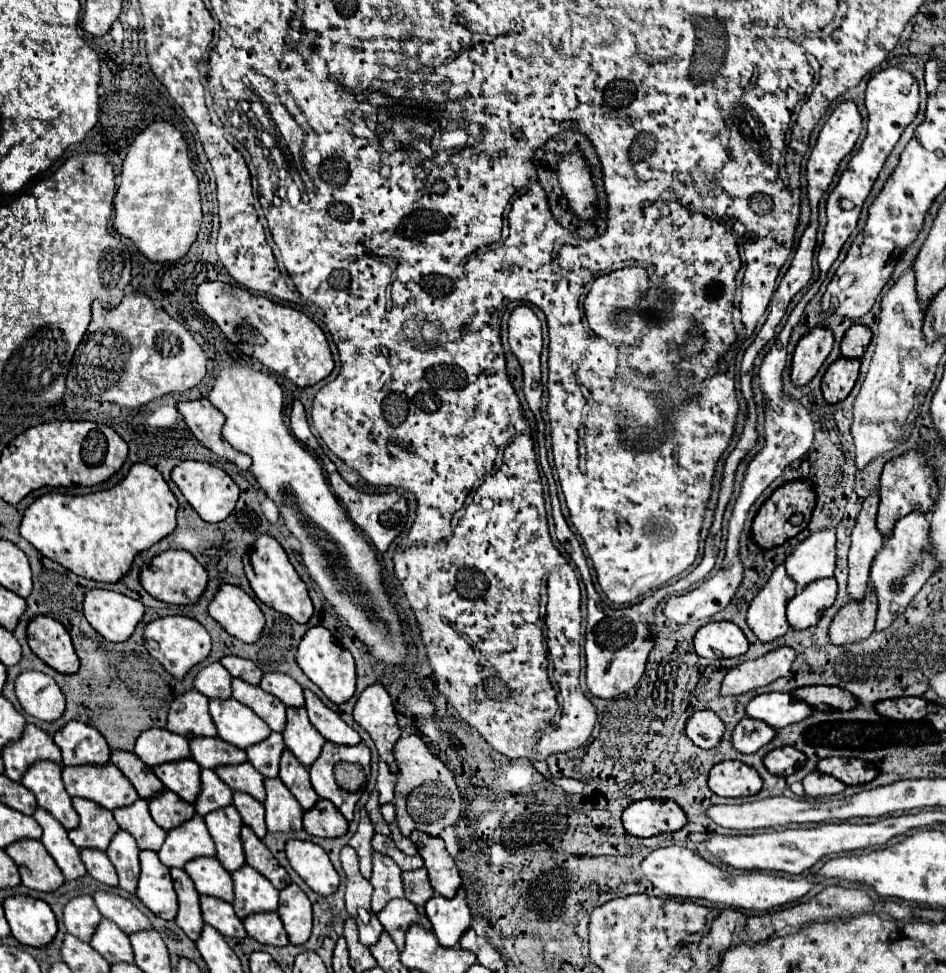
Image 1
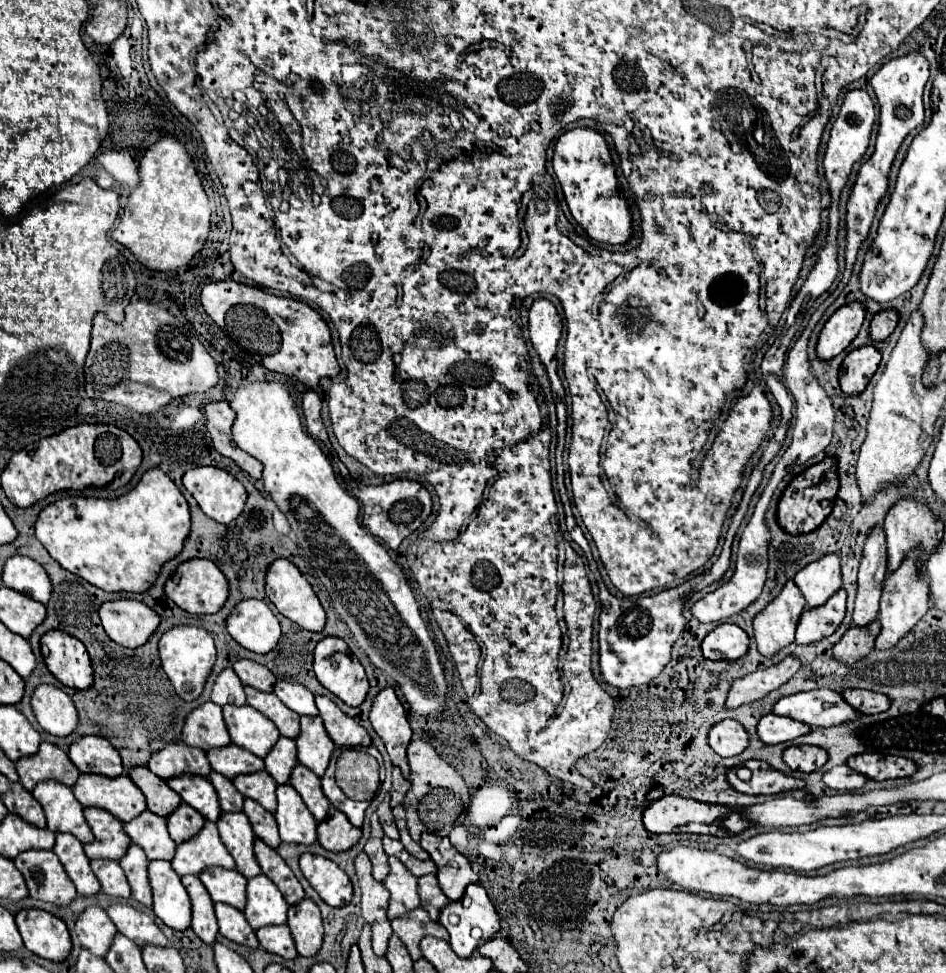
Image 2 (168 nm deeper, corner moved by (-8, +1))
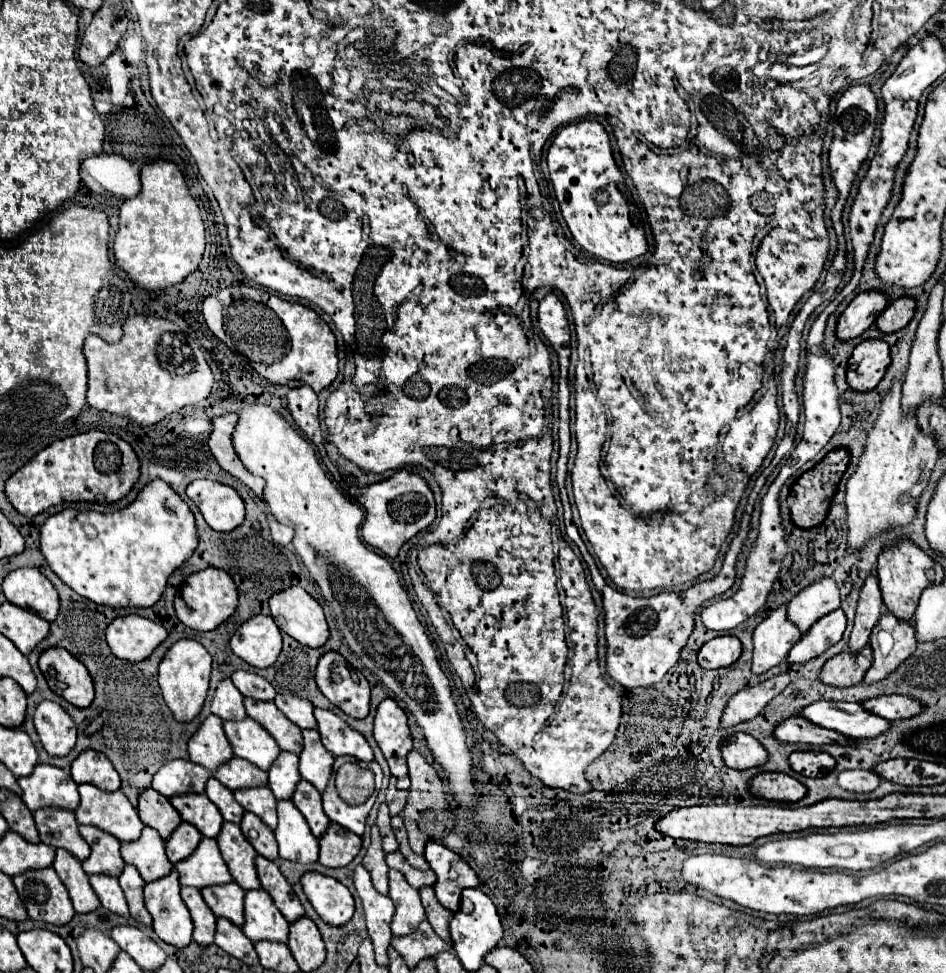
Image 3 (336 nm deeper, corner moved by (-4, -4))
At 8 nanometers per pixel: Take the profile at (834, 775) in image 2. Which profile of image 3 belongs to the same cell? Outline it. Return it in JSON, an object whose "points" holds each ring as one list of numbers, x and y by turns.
{"points":[[845,770,837,776,837,784,849,792,873,792,879,782,879,776,871,770]]}

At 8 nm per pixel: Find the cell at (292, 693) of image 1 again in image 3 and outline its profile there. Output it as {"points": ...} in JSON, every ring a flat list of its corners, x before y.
{"points":[[277,694,273,702,299,728,315,728,317,720,313,716,313,704,307,698,299,698,291,694]]}

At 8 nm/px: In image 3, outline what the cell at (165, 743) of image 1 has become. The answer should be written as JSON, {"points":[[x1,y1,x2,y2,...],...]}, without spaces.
{"points":[[171,760,153,774,151,786,167,798,175,794,187,794,187,792,201,794,205,790,209,776,211,772,207,768,191,760]]}

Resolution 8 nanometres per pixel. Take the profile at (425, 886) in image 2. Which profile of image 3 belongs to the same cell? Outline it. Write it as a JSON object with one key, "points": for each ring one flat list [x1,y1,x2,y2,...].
{"points":[[431,886,421,888,419,894,421,894,421,900,423,900,423,908,425,908,427,920,433,926,435,934,441,936,443,940,449,940,449,944,451,944,451,936,447,932,447,924,449,924,449,920,451,920,453,914,445,906,441,906,441,902,435,898,435,892,433,892]]}

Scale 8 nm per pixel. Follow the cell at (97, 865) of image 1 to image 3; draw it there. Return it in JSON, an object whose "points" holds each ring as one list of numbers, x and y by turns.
{"points":[[93,874,93,876,89,876,89,882,91,882,91,888,95,890,95,894,99,896,103,908,107,908,107,910,111,910,115,914,121,914,125,918,129,916,129,908,127,908,123,890,121,890,115,876]]}

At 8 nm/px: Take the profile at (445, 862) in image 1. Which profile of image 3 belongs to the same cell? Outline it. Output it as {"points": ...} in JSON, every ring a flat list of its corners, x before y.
{"points":[[429,840,425,846,425,858,431,866,431,870,437,874,435,882,435,894,437,900,451,912,459,910,461,890,463,888,475,888,479,884,477,874,471,870,471,866,455,852,451,852,447,846]]}

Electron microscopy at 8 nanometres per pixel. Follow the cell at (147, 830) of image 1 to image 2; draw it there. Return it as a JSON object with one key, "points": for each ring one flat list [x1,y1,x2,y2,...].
{"points":[[143,811,137,819,123,825,125,833,131,837,135,845,139,845,149,861,165,859,171,861,175,857,175,841,169,837,167,821,151,811]]}

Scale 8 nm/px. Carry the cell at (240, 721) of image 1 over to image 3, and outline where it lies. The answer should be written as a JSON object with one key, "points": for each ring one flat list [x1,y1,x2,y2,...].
{"points":[[249,716,239,722,227,720,223,722,223,728,229,744,233,746,233,754,243,760,249,760,261,770,269,770,269,766,281,752,273,736]]}

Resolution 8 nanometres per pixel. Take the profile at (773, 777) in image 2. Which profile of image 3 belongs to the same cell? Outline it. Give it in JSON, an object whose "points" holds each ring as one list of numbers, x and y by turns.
{"points":[[761,772,749,782,749,792,773,802,797,802,805,796,805,786,789,774]]}

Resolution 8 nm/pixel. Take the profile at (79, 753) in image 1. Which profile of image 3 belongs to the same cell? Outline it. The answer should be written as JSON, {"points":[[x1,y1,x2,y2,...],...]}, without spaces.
{"points":[[85,750,73,760,71,776,77,784,93,784,107,792,115,792,121,786,113,764,107,760,107,756,103,756,103,752,95,750]]}

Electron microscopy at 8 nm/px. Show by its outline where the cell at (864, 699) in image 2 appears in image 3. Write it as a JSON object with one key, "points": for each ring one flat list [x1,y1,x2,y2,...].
{"points":[[875,696,869,700,863,700,861,706,867,712,873,712,875,716,881,716,885,720,899,720,907,716,919,714,921,704,917,700,911,700,907,696]]}

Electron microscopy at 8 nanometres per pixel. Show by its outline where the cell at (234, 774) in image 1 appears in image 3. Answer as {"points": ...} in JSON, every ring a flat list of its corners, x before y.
{"points":[[259,786,259,788,241,788,235,790,235,800,247,810,257,814,269,828,275,828,277,824,277,812,275,812,275,796,267,786]]}

